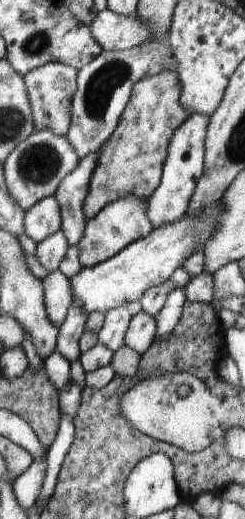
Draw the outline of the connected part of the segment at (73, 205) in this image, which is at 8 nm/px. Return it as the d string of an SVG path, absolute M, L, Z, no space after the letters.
M101 148L99 152L95 152L93 155L88 155L84 157L79 163L78 166L71 171L70 174L67 174L58 185L56 192L54 193L54 198L59 204L61 225L60 231L65 236L68 245L77 245L79 240L84 237L84 229L86 226L86 219L83 213L83 200L86 198L88 192L88 183L91 179L94 167L96 166L98 157L101 153Z

